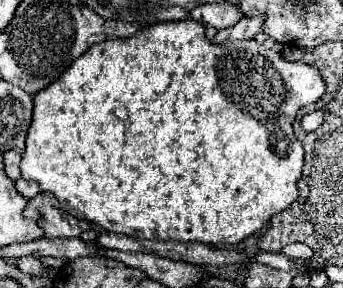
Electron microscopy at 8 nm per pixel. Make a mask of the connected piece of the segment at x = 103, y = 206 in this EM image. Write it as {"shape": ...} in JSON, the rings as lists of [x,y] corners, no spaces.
{"shape":[[[179,20],[179,22],[161,22],[161,24],[155,24],[147,30],[143,30],[141,34],[137,36],[131,36],[127,40],[109,40],[109,42],[99,42],[97,46],[91,46],[81,58],[77,58],[71,68],[53,84],[49,84],[45,90],[41,90],[33,100],[35,100],[35,108],[33,108],[33,122],[31,122],[31,128],[29,128],[29,134],[27,134],[27,144],[25,144],[25,152],[23,152],[23,160],[21,160],[21,178],[25,180],[33,180],[39,184],[39,188],[43,192],[49,192],[53,196],[57,196],[57,200],[61,202],[61,208],[77,218],[83,218],[83,220],[89,220],[97,226],[101,226],[103,230],[107,232],[117,232],[117,234],[127,234],[127,236],[137,236],[137,234],[143,234],[145,238],[159,238],[159,240],[181,240],[181,242],[205,242],[205,244],[213,244],[213,246],[221,246],[221,244],[239,244],[241,240],[245,240],[247,236],[259,232],[269,220],[273,214],[277,212],[283,212],[285,208],[291,206],[291,202],[297,198],[299,190],[297,190],[297,182],[301,180],[301,170],[303,170],[303,156],[305,156],[305,150],[301,146],[301,142],[297,142],[297,136],[293,134],[293,120],[299,112],[301,106],[307,106],[311,102],[317,102],[321,98],[321,94],[325,92],[325,84],[321,80],[321,74],[317,68],[305,64],[305,62],[289,62],[285,60],[281,54],[277,52],[271,52],[267,48],[263,48],[261,44],[257,44],[255,40],[237,40],[237,42],[225,42],[225,44],[213,44],[205,38],[205,26],[197,20]]]}

